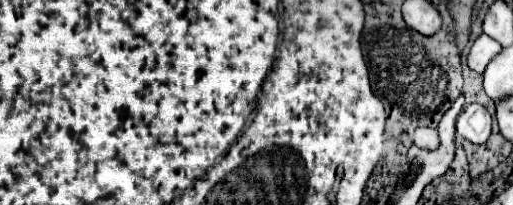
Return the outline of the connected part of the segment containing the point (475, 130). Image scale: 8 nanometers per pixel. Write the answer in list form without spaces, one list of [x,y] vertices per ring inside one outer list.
[[[469,104],[457,120],[457,134],[473,144],[485,144],[491,136],[491,114],[481,104]]]

